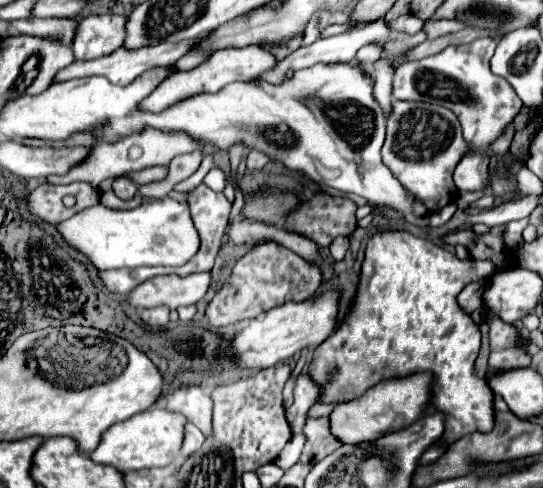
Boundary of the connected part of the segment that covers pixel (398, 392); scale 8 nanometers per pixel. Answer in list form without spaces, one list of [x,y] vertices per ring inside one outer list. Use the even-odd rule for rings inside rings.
[[[412,374],[406,378],[384,380],[368,388],[360,398],[338,404],[330,412],[330,432],[344,444],[360,444],[366,440],[378,440],[378,436],[404,430],[414,424],[424,408],[430,402],[432,376],[430,374]]]

